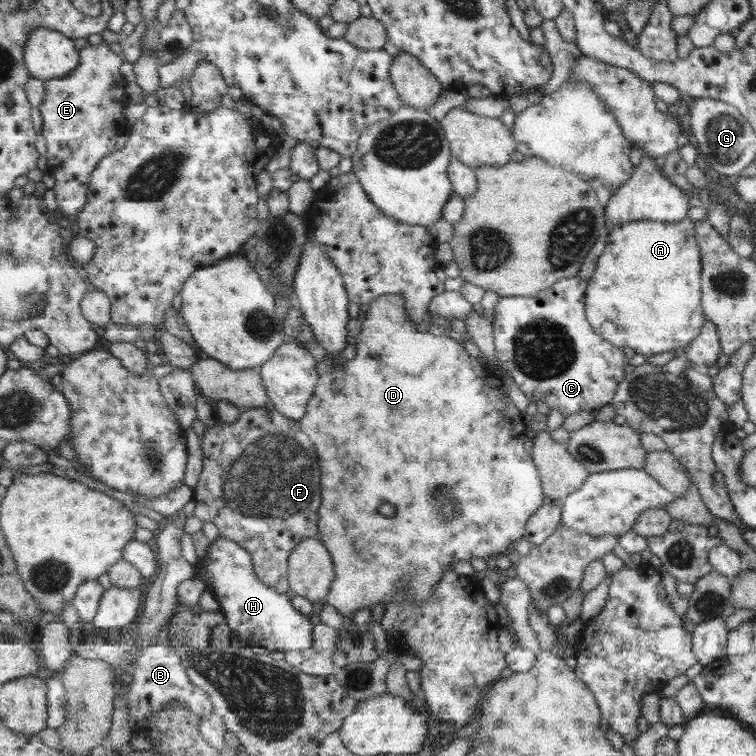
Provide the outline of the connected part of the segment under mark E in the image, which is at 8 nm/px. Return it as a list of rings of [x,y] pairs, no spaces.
[[[103,41],[97,45],[81,48],[79,51],[82,59],[74,72],[63,78],[45,80],[47,94],[39,107],[43,118],[41,134],[46,142],[45,156],[49,166],[46,175],[56,193],[60,215],[78,215],[83,210],[87,204],[87,194],[90,191],[91,176],[95,168],[105,156],[117,151],[117,140],[121,132],[130,127],[123,115],[123,110],[131,102],[129,96],[125,94],[126,81],[119,72],[119,66],[124,62],[123,55],[113,53],[109,45]]]

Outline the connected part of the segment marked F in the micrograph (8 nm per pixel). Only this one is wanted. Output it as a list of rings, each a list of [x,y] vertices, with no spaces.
[[[249,408],[243,409],[241,417],[234,423],[220,421],[212,428],[206,429],[202,438],[203,449],[203,462],[204,468],[201,476],[201,481],[198,486],[193,490],[193,500],[196,503],[196,515],[201,519],[203,523],[213,522],[219,527],[222,536],[229,538],[242,545],[247,551],[253,555],[255,571],[258,572],[258,577],[265,584],[270,585],[275,591],[285,593],[290,588],[290,566],[288,564],[291,553],[295,550],[298,544],[301,544],[303,540],[307,538],[313,538],[317,536],[319,532],[319,508],[322,507],[322,487],[321,476],[323,470],[321,470],[321,458],[319,458],[318,449],[315,448],[314,441],[302,430],[299,422],[295,422],[293,419],[284,416],[281,412],[273,409],[266,410],[263,408]]]

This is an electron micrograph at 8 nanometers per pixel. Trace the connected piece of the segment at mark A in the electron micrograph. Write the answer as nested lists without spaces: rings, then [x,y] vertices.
[[[687,218],[673,223],[629,221],[608,227],[603,236],[604,249],[593,274],[586,280],[582,299],[585,318],[597,336],[617,348],[627,346],[645,357],[673,352],[695,339],[706,320],[700,303],[701,257],[693,226]]]

